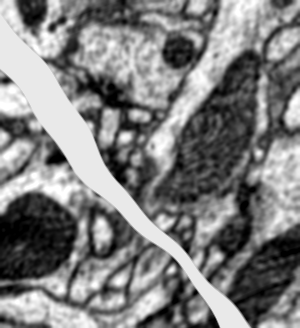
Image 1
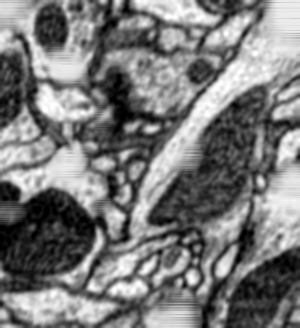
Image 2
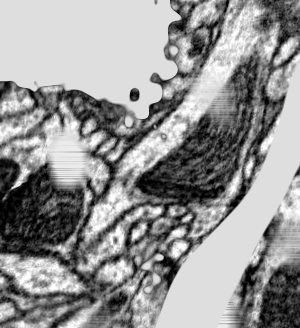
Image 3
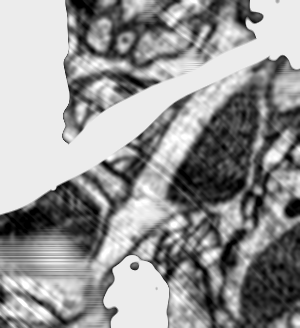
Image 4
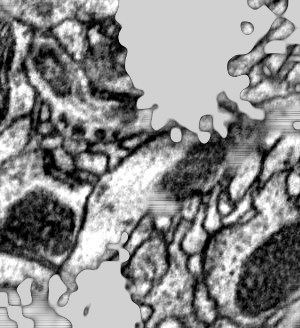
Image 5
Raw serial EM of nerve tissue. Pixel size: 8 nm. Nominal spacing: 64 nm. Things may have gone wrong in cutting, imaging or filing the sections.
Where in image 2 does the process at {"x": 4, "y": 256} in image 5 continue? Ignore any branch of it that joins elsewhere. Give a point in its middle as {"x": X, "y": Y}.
{"x": 51, "y": 305}

